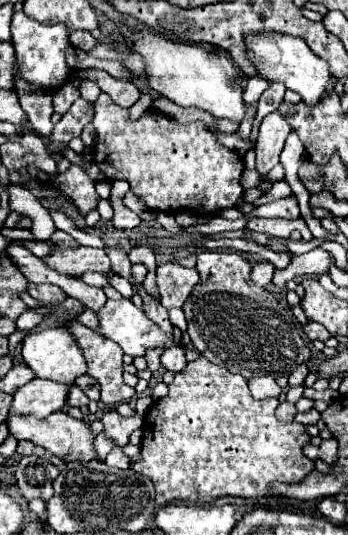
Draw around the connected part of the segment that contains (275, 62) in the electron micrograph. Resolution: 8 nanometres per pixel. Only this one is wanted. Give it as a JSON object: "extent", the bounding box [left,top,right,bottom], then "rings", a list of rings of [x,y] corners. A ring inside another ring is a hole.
{"extent":[245,33,331,105],"rings":[[[253,33],[245,35],[247,57],[253,61],[257,75],[267,81],[281,81],[287,89],[301,95],[307,105],[317,105],[327,89],[327,81],[331,79],[329,67],[323,59],[313,55],[307,43],[299,37],[283,35],[283,33]]]}

